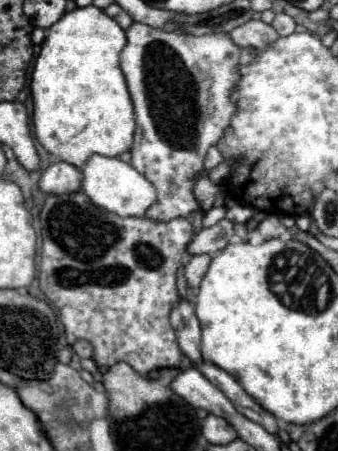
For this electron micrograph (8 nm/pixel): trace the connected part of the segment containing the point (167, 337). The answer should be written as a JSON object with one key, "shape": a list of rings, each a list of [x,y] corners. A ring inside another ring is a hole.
{"shape":[[[36,185],[32,193],[32,203],[28,203],[24,193],[22,197],[36,233],[36,271],[32,283],[16,291],[28,293],[36,299],[39,299],[39,295],[45,295],[49,303],[60,309],[60,319],[68,343],[74,345],[78,339],[90,341],[94,347],[94,361],[100,367],[110,367],[114,363],[124,361],[142,377],[148,377],[148,373],[154,369],[178,367],[182,351],[170,325],[170,311],[180,301],[176,291],[176,277],[178,269],[182,267],[182,255],[186,253],[186,245],[190,237],[194,237],[192,223],[184,217],[176,217],[164,223],[138,217],[122,219],[106,209],[96,207],[82,191],[66,195],[46,195],[44,201],[45,197]],[[30,286],[32,289],[37,288],[36,294],[34,291],[26,291]]]}

